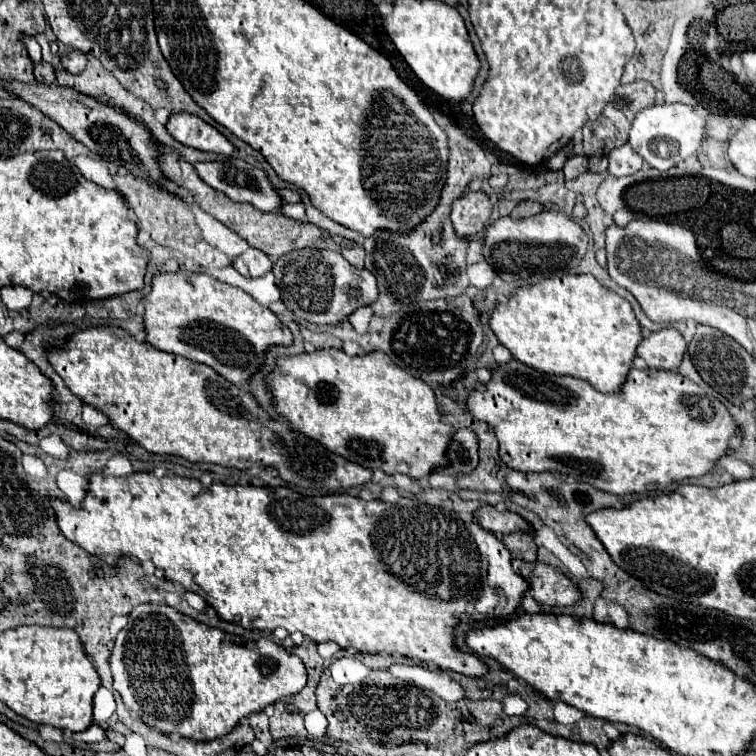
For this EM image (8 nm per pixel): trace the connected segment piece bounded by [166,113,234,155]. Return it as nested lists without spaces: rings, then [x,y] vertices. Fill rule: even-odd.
[[[172,113],[166,128],[176,141],[200,149],[200,151],[212,151],[212,153],[222,153],[222,155],[232,155],[234,145],[218,133],[212,125],[202,121],[198,115],[192,113]]]

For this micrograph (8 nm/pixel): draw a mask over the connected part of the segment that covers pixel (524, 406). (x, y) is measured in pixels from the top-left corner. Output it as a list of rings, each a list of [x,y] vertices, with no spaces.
[[[516,359],[498,363],[490,373],[492,379],[488,383],[470,391],[466,407],[474,419],[494,429],[500,443],[500,459],[522,473],[558,471],[616,495],[656,491],[670,481],[702,477],[712,471],[718,459],[728,453],[728,437],[736,433],[736,423],[728,409],[676,371],[630,369],[618,393],[600,393],[582,379],[540,373]]]

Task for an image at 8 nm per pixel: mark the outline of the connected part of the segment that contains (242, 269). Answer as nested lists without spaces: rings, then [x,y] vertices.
[[[248,249],[234,259],[234,269],[244,277],[262,277],[272,271],[272,261],[258,249]]]

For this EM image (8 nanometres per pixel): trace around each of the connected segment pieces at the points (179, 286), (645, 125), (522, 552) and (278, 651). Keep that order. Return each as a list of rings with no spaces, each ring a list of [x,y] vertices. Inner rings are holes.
[[[192,271],[156,273],[152,277],[150,293],[144,295],[140,303],[144,305],[144,329],[146,329],[146,341],[150,345],[158,347],[160,351],[204,363],[212,367],[218,375],[236,385],[244,385],[248,377],[260,367],[266,347],[292,345],[290,329],[268,307],[262,307],[242,289],[232,287],[228,283],[220,283],[204,273],[192,273]]]
[[[682,103],[652,105],[634,117],[628,143],[650,167],[670,169],[674,167],[674,161],[680,161],[698,153],[704,141],[704,131],[706,131],[706,119],[698,115],[692,107]]]
[[[512,533],[512,535],[504,535],[502,543],[506,545],[506,549],[516,557],[522,559],[526,563],[534,563],[536,561],[536,543],[534,537],[530,537],[528,533]]]
[[[142,603],[138,607],[132,609],[132,613],[128,615],[128,625],[118,633],[116,641],[114,641],[114,649],[112,649],[112,655],[110,655],[110,669],[112,669],[112,677],[114,677],[114,689],[122,695],[122,701],[124,705],[134,711],[150,729],[154,731],[162,731],[162,733],[178,733],[186,739],[196,739],[196,741],[208,741],[208,739],[216,739],[216,737],[222,737],[222,735],[228,735],[242,717],[248,717],[252,713],[258,713],[258,711],[264,711],[266,705],[270,703],[276,703],[280,697],[286,697],[286,695],[294,695],[298,693],[304,685],[306,685],[306,667],[304,663],[288,653],[284,647],[272,643],[270,639],[262,637],[258,641],[246,641],[244,637],[232,637],[220,629],[212,629],[204,623],[198,623],[196,619],[188,617],[188,615],[182,615],[178,613],[176,609],[172,607],[166,607],[166,605],[152,605],[152,603]]]

